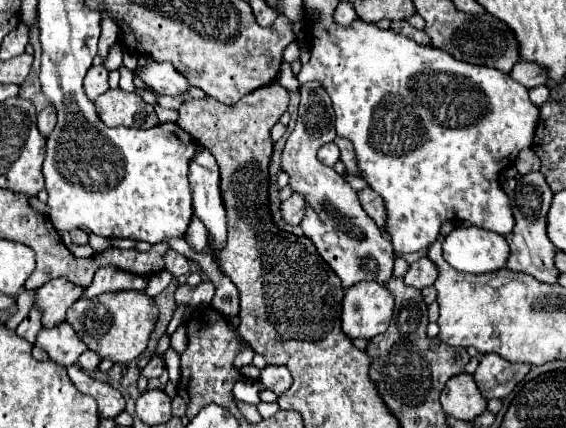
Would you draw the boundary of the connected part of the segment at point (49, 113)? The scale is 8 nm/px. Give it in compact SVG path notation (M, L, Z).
M49 104L49 106L45 106L45 108L39 112L39 116L37 116L39 132L41 132L43 136L49 136L49 134L53 132L53 128L55 128L55 122L57 122L57 112L55 112L55 108Z

